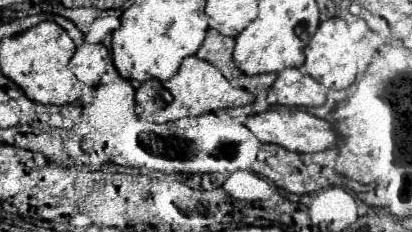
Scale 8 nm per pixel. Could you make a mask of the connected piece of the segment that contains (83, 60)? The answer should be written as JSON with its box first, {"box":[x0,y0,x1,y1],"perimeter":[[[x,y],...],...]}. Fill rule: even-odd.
{"box":[69,41,109,87],"perimeter":[[[85,41],[73,55],[69,67],[77,75],[79,81],[83,81],[89,87],[95,87],[99,85],[99,79],[105,73],[107,57],[109,57],[109,49],[103,43]]]}

